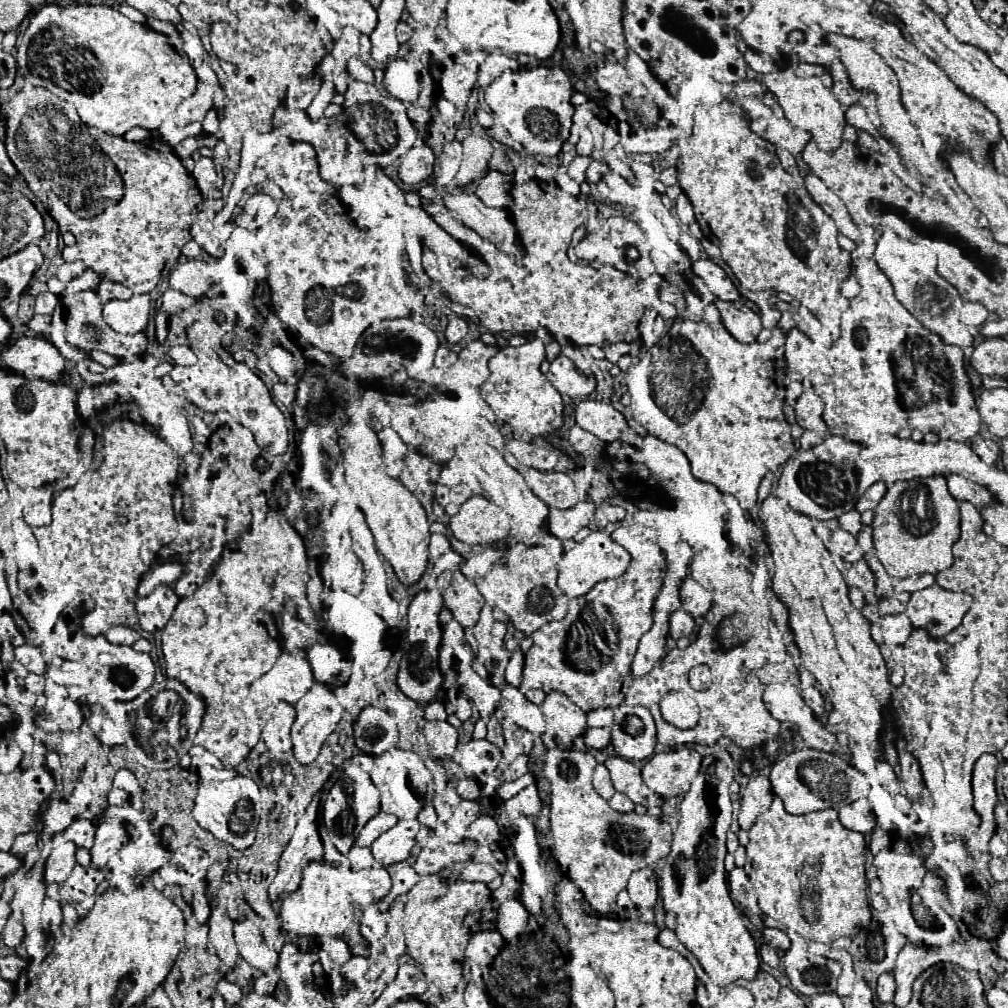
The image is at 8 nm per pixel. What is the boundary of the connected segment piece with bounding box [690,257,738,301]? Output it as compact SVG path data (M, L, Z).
M698 257L696 261L690 263L690 273L694 273L694 277L702 279L706 283L706 287L710 289L710 293L714 293L714 297L718 297L720 301L736 301L738 299L734 283L724 273L724 269L720 265L716 265L712 259Z

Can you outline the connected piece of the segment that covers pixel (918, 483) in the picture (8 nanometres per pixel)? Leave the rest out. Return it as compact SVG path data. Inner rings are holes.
M944 475L894 483L886 489L874 511L876 557L890 577L910 577L918 573L934 575L952 563L952 543L960 533L960 503L950 497Z

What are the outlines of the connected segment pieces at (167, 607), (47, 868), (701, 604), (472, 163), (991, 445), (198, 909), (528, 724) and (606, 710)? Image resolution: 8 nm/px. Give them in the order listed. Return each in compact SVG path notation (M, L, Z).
M156 587L148 597L136 599L134 607L138 613L138 625L146 633L158 633L170 621L178 597L170 591L170 587Z
M54 839L52 843L48 843L48 847L50 847L48 857L42 863L42 881L46 885L62 883L68 877L68 873L72 871L72 867L76 865L74 863L76 847L62 839Z
M684 577L678 585L680 607L690 615L704 615L710 609L708 593L690 577Z
M474 133L466 135L462 139L462 163L452 183L456 187L462 187L464 183L468 183L476 173L486 169L486 163L492 157L492 153L494 153L494 145L490 139L478 137Z
M984 439L984 441L980 441L978 445L974 445L972 449L974 449L976 455L978 455L980 459L984 459L986 463L994 463L994 461L998 459L998 455L1000 455L1000 445L998 445L994 439Z
M200 889L194 893L192 911L200 923L204 923L208 919L208 895L204 895Z
M510 685L502 687L500 711L510 721L514 721L514 725L518 725L518 727L522 727L534 735L546 733L546 721L540 715L538 707L532 705L516 687L510 687Z
M602 707L602 709L594 709L586 715L586 725L588 727L610 727L614 721L614 713L610 707Z

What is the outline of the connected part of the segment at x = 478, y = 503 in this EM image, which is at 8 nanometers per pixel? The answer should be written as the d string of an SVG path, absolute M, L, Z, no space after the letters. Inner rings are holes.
M476 495L456 507L456 513L450 517L450 529L458 541L490 545L508 535L510 517L488 499Z

